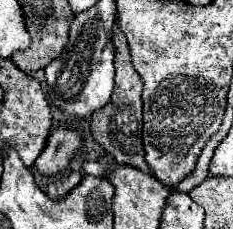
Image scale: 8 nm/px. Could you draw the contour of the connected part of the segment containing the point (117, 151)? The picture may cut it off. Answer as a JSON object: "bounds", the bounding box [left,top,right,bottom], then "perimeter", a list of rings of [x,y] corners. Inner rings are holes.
{"bounds":[91,26,149,174],"perimeter":[[[115,26],[113,28],[113,44],[115,44],[115,88],[111,94],[111,100],[97,112],[91,114],[91,134],[97,144],[101,144],[117,164],[129,164],[141,172],[149,174],[149,166],[145,162],[145,150],[141,140],[141,126],[143,126],[143,112],[141,112],[141,92],[143,82],[139,74],[131,66],[129,46],[125,40],[125,34]]]}

